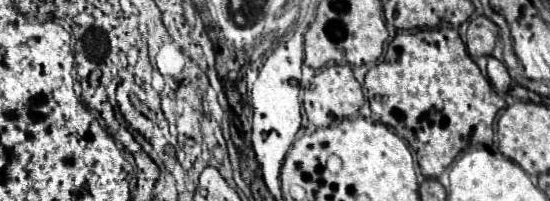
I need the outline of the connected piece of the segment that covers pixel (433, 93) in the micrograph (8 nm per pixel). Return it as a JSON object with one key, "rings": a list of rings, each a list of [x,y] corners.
{"rings":[[[454,28],[398,34],[388,44],[384,60],[368,70],[364,88],[372,108],[372,118],[384,122],[408,142],[424,178],[440,178],[440,174],[450,166],[450,162],[466,148],[492,146],[496,114],[506,108],[504,98],[498,96],[488,78],[482,76],[480,68],[468,56],[464,42]]]}

